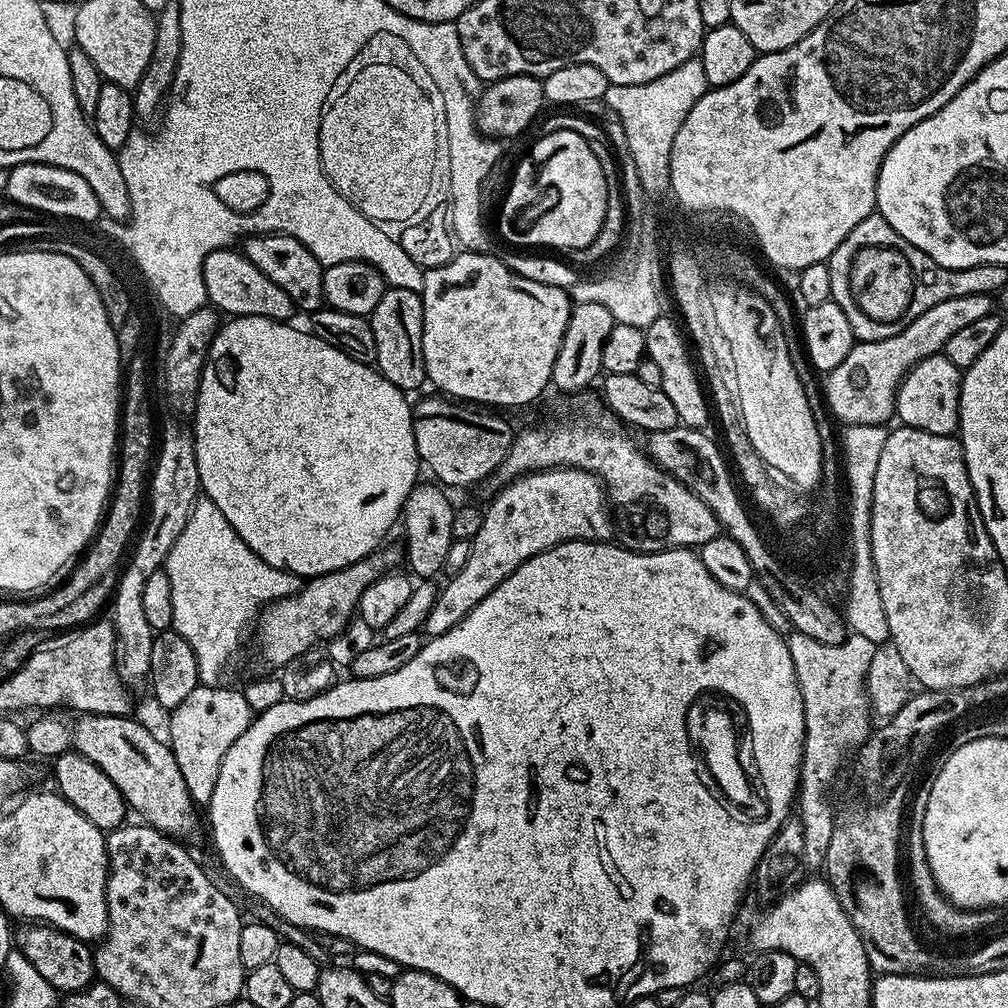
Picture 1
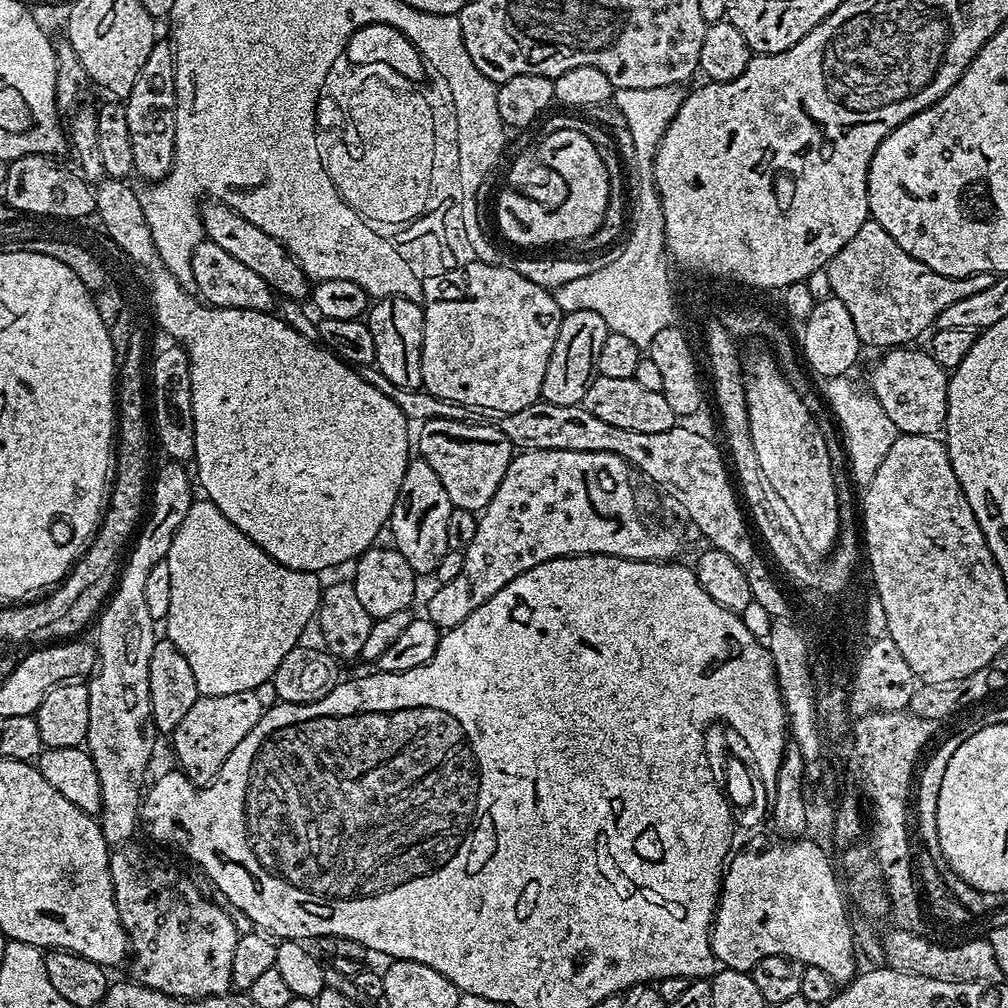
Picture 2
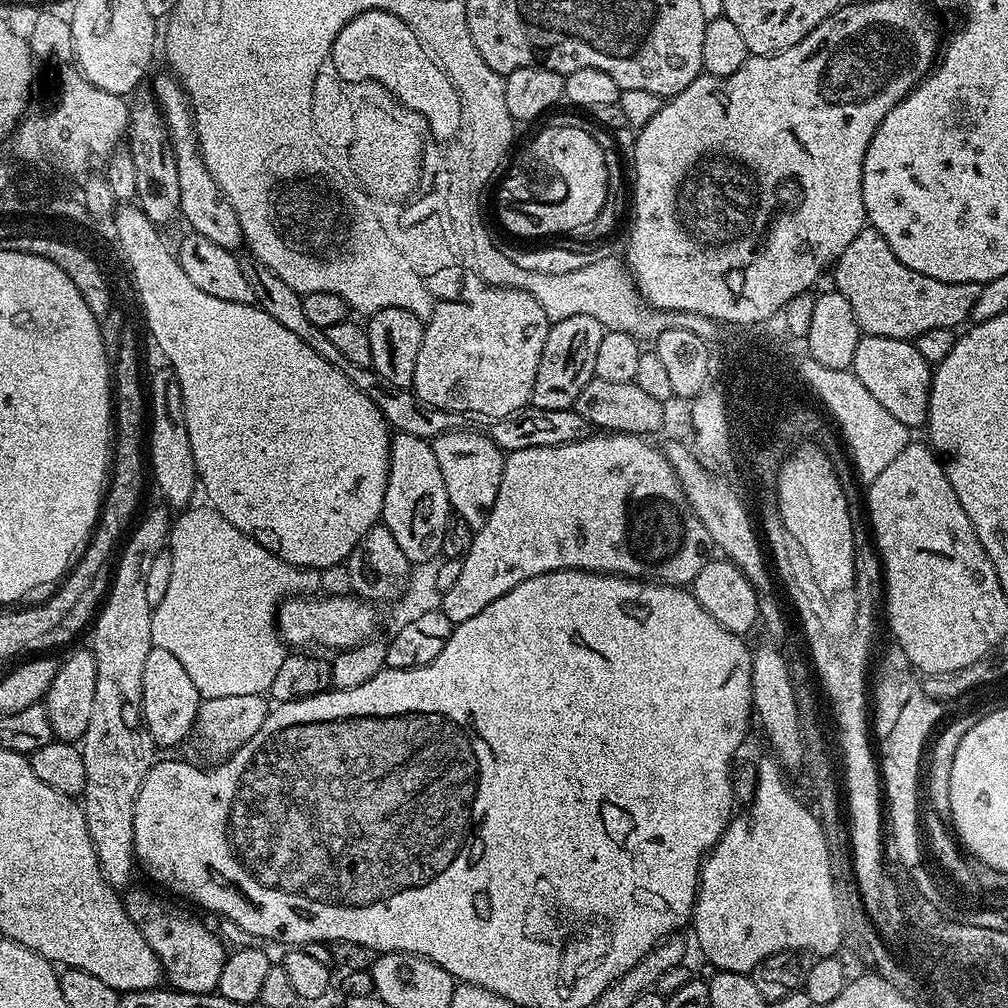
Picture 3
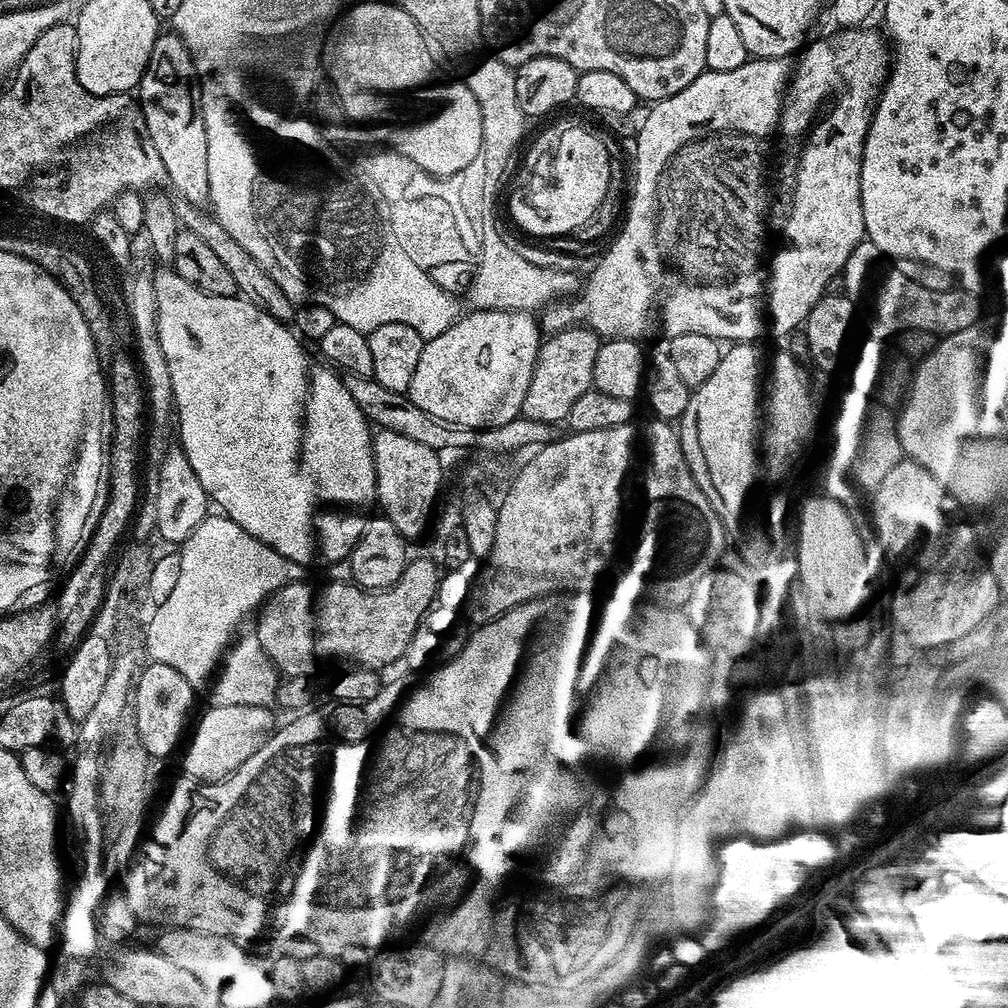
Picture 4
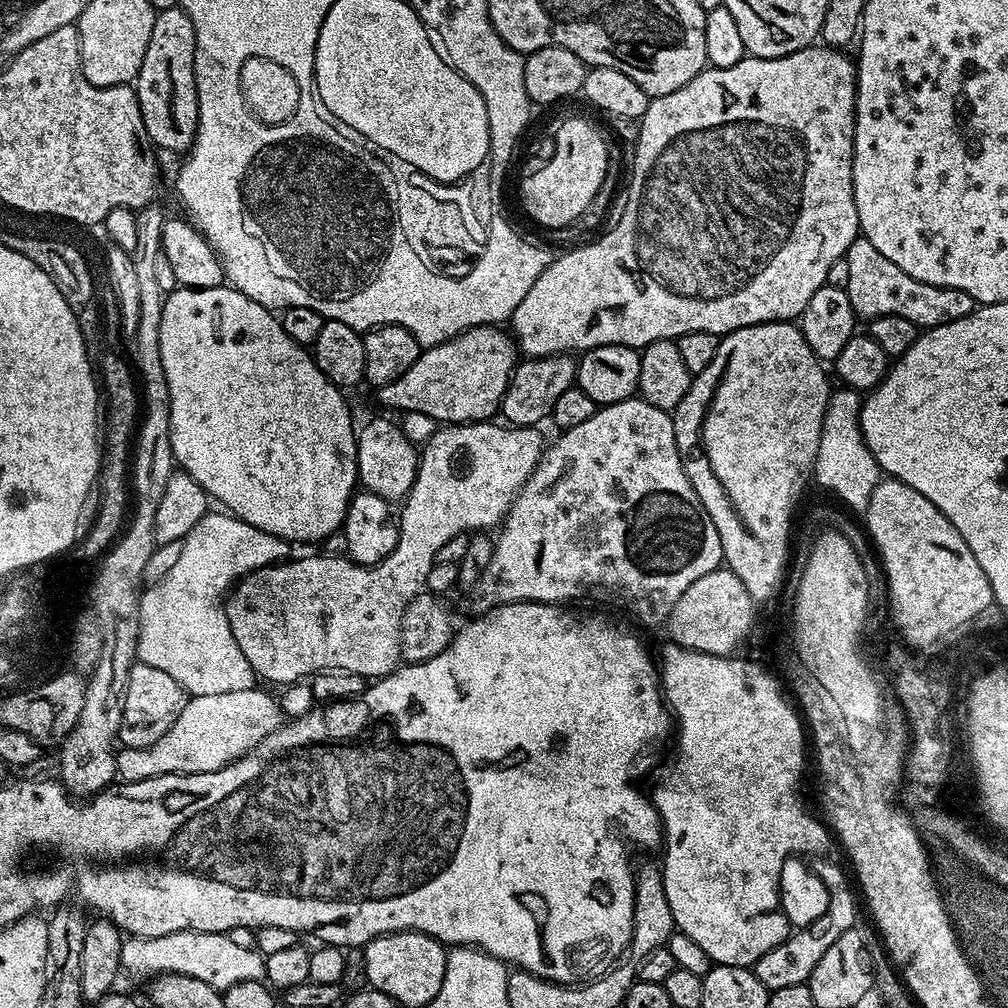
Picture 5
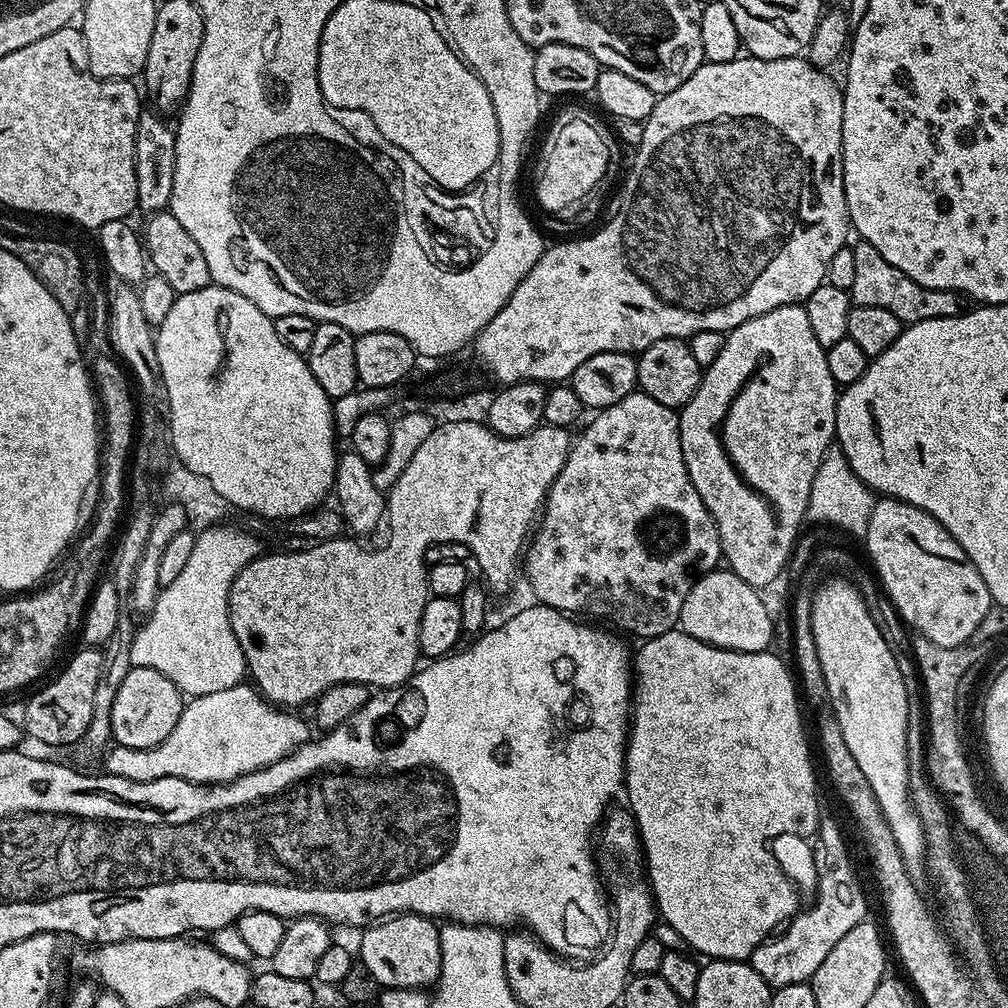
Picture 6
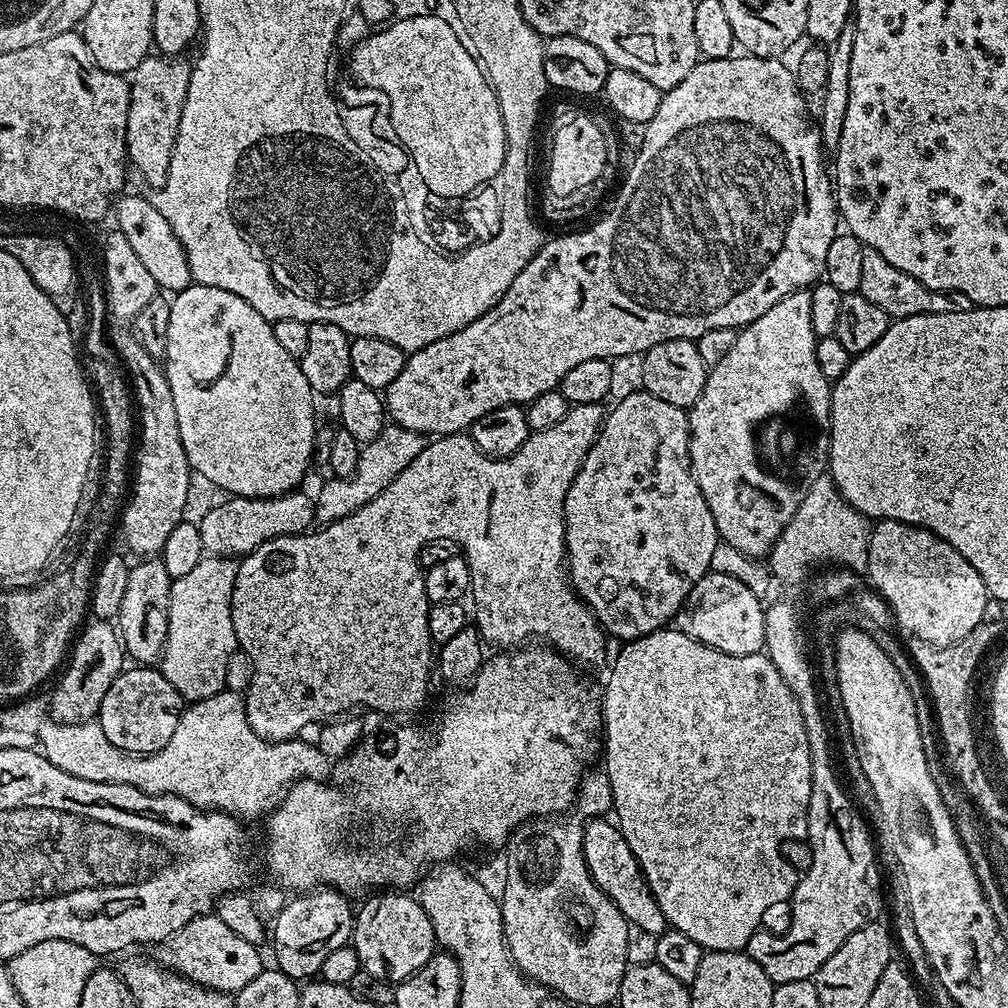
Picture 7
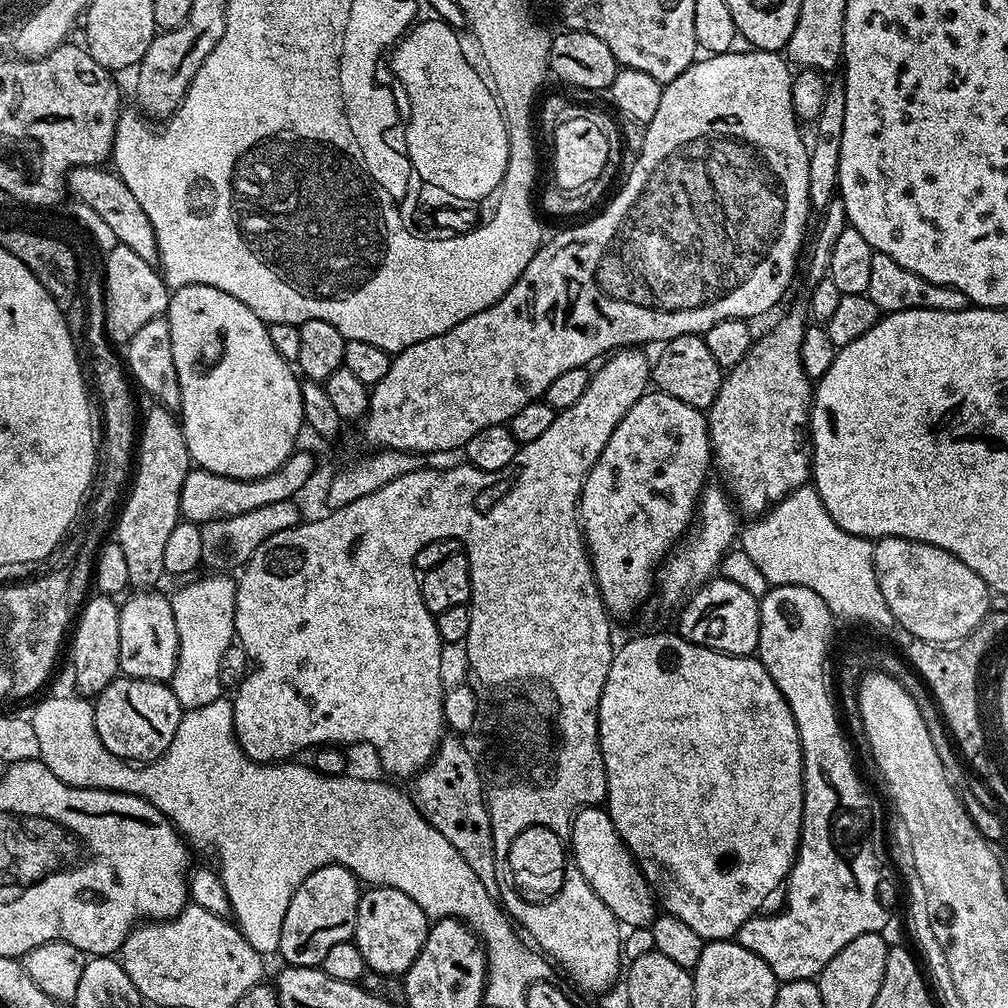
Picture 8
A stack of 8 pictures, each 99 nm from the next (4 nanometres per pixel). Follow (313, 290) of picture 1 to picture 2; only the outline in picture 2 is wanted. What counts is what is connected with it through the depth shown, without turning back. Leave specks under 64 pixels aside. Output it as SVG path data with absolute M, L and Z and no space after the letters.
M209 199L208 205L204 208L204 233L207 239L213 240L230 258L238 258L238 262L243 262L249 270L254 270L254 274L259 274L272 291L284 297L287 300L304 302L310 296L310 281L302 266L296 260L295 256L290 254L282 242L270 238L254 222L242 218L230 206L226 206L221 200Z

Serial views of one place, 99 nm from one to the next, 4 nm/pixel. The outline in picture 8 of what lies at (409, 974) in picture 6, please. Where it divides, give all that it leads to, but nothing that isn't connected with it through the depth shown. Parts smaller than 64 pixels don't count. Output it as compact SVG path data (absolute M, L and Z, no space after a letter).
M369 887L358 902L356 935L354 943L362 950L364 967L384 978L396 978L408 971L409 966L418 958L428 937L430 921L422 906L414 902L402 890L393 888Z

